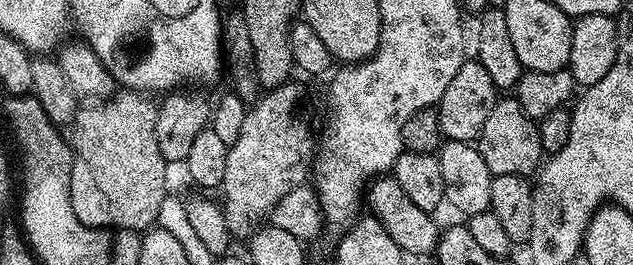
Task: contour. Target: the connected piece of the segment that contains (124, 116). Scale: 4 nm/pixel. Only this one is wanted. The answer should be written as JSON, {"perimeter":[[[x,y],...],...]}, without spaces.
{"perimeter":[[[119,89],[110,97],[80,106],[75,114],[73,158],[71,160],[71,204],[77,221],[104,229],[133,229],[146,232],[159,218],[161,201],[169,194],[167,171],[169,164],[161,157],[157,146],[157,113],[159,108],[150,94]]]}

